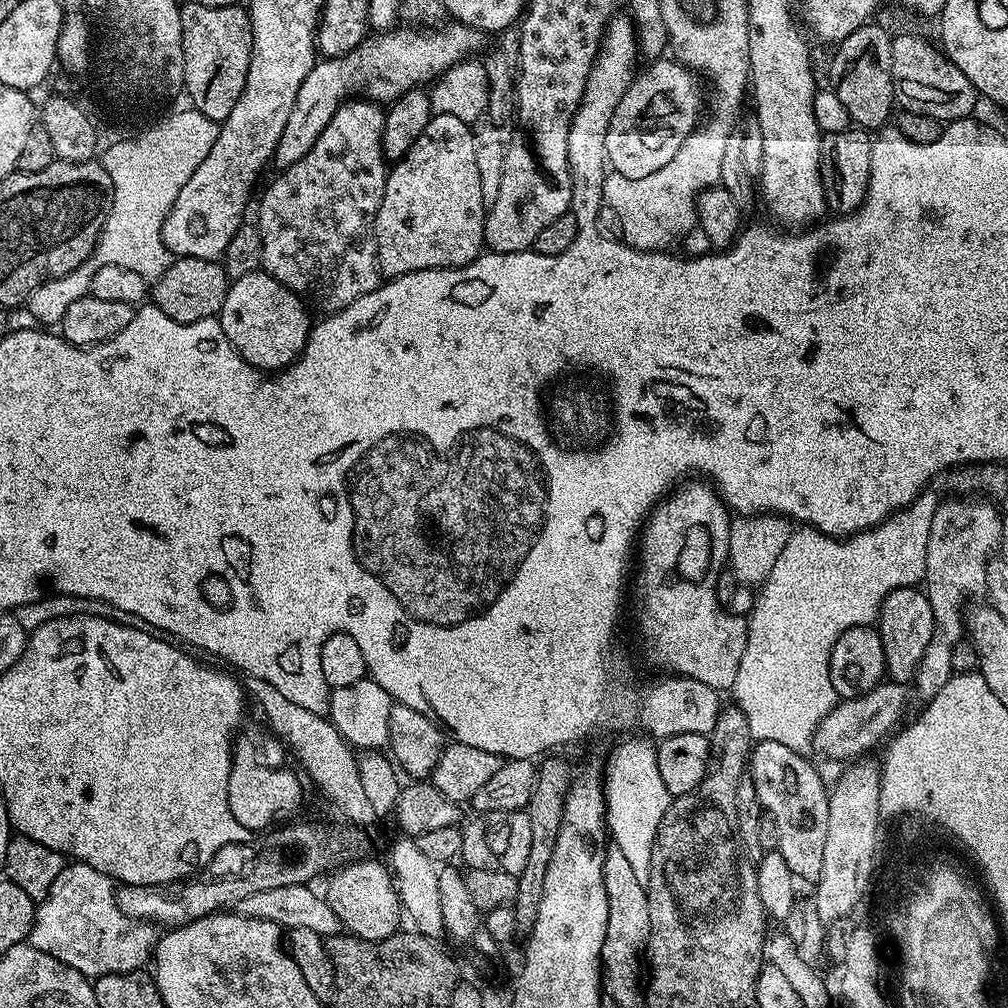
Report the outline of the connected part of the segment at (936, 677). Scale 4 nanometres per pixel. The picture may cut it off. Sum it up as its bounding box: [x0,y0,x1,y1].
[914,498,1002,702]

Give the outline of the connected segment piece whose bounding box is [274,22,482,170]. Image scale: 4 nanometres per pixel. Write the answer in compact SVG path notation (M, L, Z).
M448 22L444 26L441 32L432 33L419 32L416 26L380 30L372 34L376 36L369 35L359 47L344 56L324 58L317 62L310 74L302 78L302 86L298 86L294 110L290 110L286 130L282 130L282 138L276 147L274 164L277 164L277 169L286 169L307 154L318 134L326 130L326 122L334 118L350 94L363 94L372 102L391 102L414 87L427 85L460 61L469 59L482 40L481 33L459 22Z

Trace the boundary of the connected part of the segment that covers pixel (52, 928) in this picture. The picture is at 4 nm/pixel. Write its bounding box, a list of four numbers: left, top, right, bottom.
[27,862,157,978]

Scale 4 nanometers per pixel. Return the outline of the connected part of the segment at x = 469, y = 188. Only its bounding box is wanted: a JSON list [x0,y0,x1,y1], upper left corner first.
[372,114,486,278]

